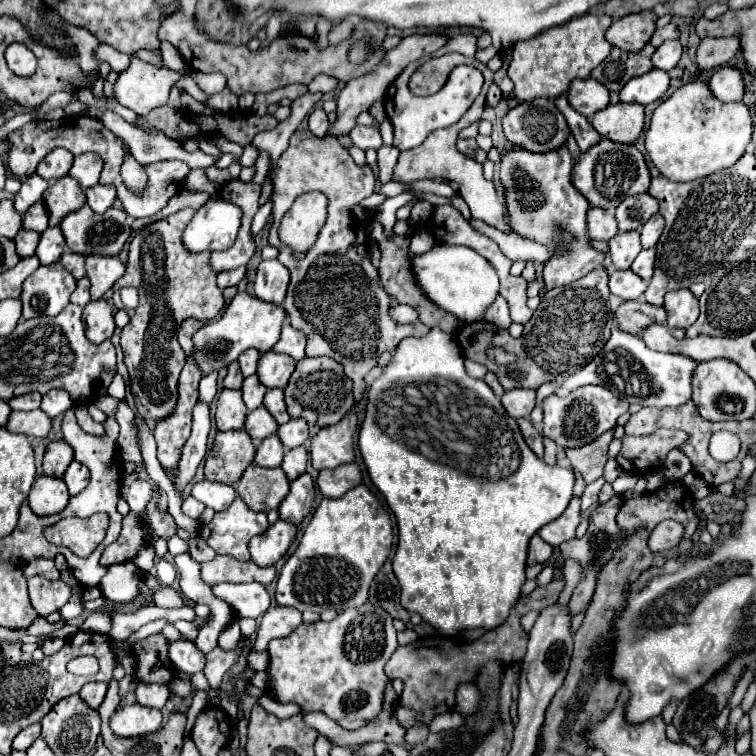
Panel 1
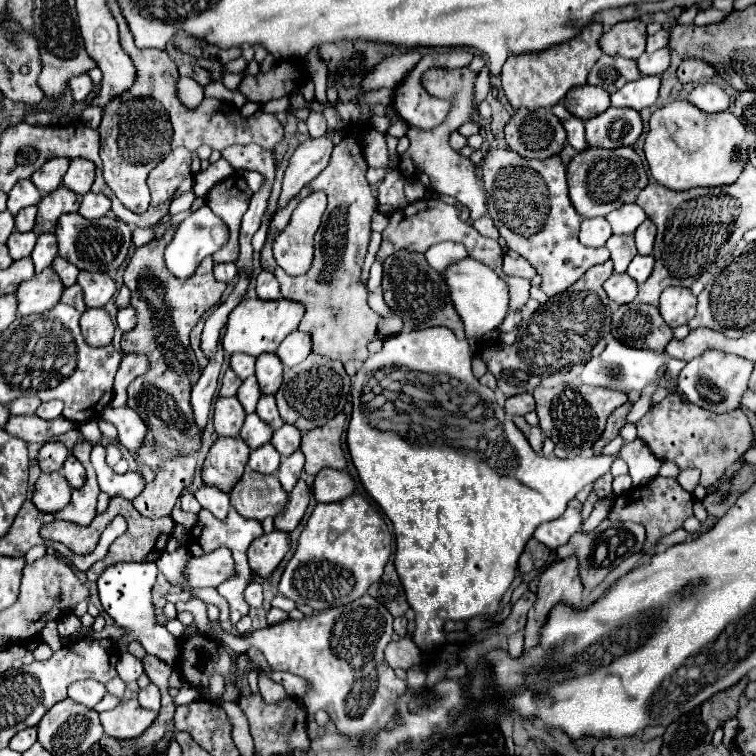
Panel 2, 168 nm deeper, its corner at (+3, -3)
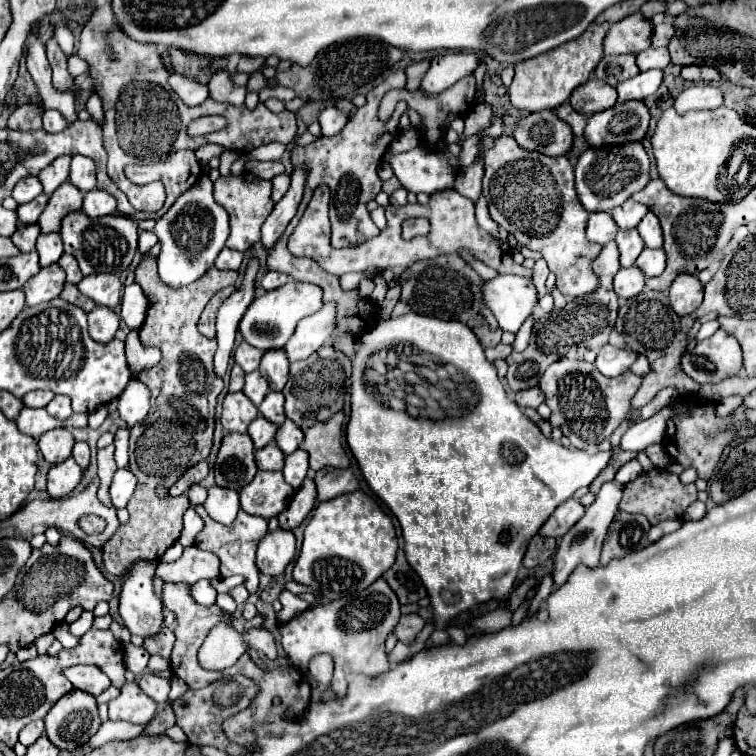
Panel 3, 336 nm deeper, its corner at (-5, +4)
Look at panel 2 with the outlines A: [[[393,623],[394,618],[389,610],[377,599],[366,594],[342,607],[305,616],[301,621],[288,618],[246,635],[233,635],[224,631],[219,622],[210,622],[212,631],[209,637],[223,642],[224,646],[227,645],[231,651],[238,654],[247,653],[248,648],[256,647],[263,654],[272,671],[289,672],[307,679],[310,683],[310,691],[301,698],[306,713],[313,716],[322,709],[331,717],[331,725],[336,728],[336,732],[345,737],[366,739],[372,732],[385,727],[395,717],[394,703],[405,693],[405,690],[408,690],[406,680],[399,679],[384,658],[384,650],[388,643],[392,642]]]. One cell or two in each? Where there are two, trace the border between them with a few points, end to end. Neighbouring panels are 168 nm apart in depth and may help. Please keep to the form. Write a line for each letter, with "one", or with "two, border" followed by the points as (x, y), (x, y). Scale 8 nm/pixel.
A: one

